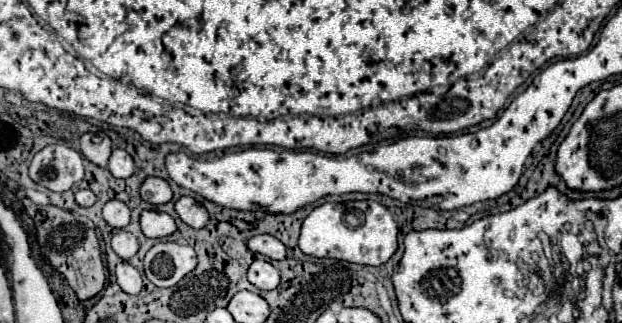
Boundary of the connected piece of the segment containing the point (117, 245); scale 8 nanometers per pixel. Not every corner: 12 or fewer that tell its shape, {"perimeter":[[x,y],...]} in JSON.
{"perimeter":[[121,230],[113,236],[111,248],[127,262],[137,254],[139,242]]}

